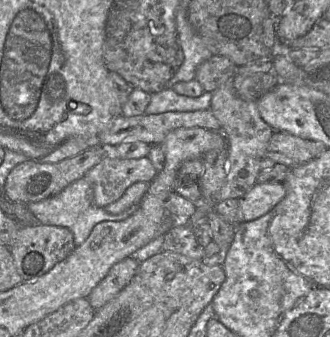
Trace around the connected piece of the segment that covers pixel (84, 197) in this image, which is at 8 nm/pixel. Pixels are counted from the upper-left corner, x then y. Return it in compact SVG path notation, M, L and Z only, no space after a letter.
M84 177L74 181L58 194L42 201L30 203L27 208L33 213L38 224L54 225L69 229L74 235L75 245L82 244L98 223L104 221L121 221L132 215L136 207L126 209L120 214L108 213L93 202L93 188Z

